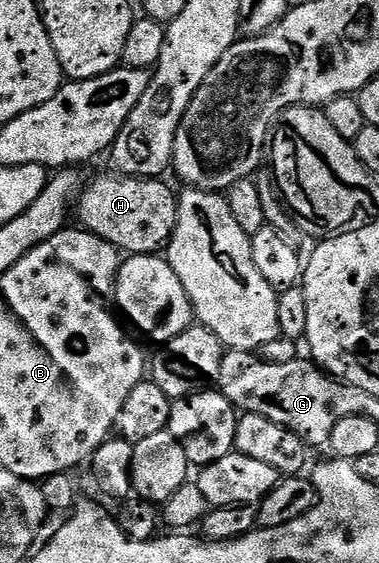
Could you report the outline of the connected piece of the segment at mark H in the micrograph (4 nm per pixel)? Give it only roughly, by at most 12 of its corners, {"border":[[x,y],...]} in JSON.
{"border":[[108,174],[80,192],[80,226],[126,256],[160,252],[178,192]]}

